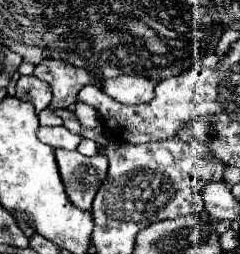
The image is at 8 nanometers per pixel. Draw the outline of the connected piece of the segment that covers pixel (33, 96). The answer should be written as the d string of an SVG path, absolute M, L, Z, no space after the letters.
M21 77L17 81L17 97L23 101L31 101L35 111L43 111L51 103L51 87L37 77Z

